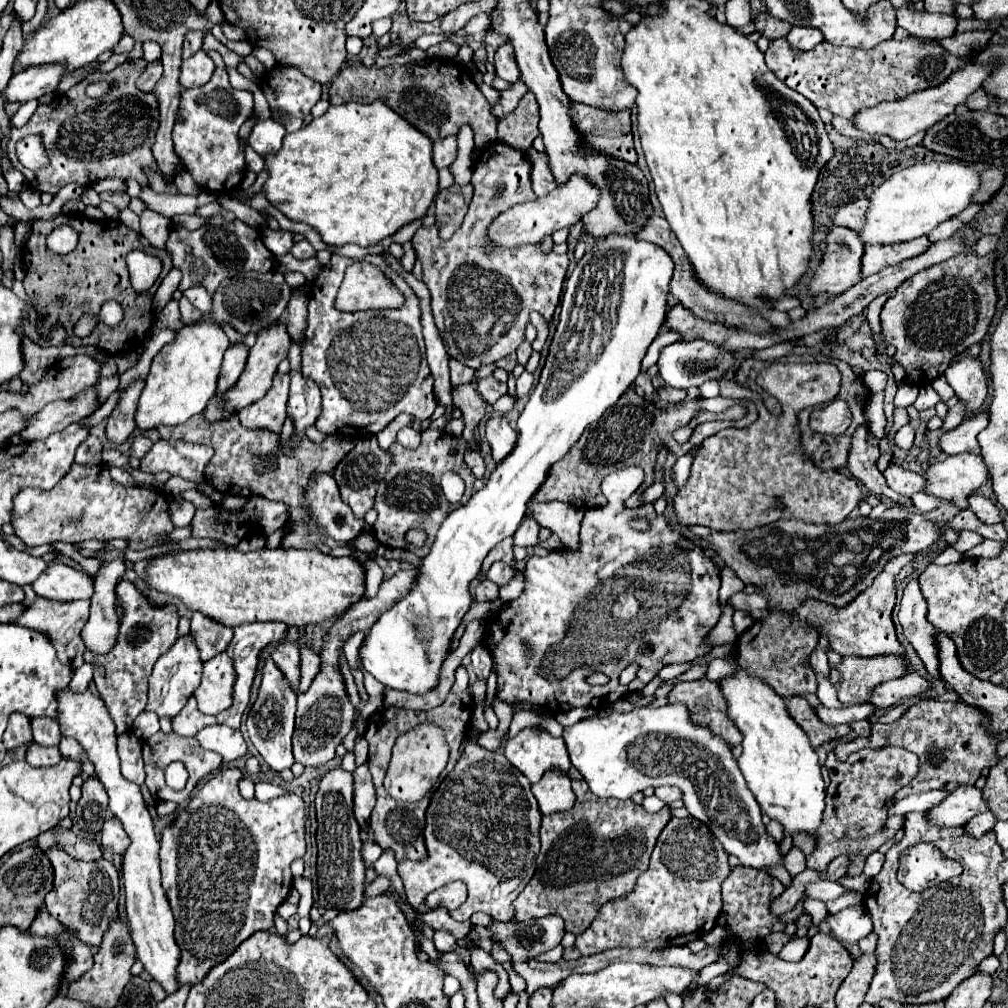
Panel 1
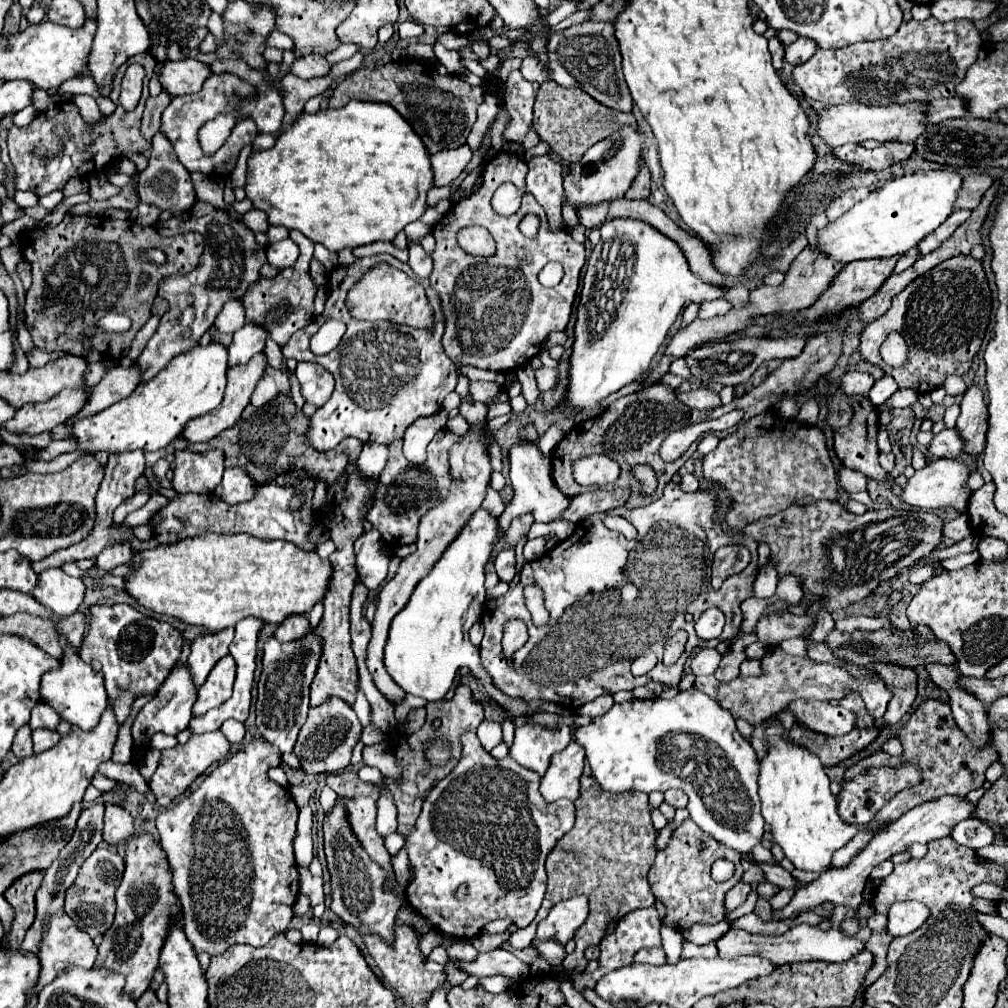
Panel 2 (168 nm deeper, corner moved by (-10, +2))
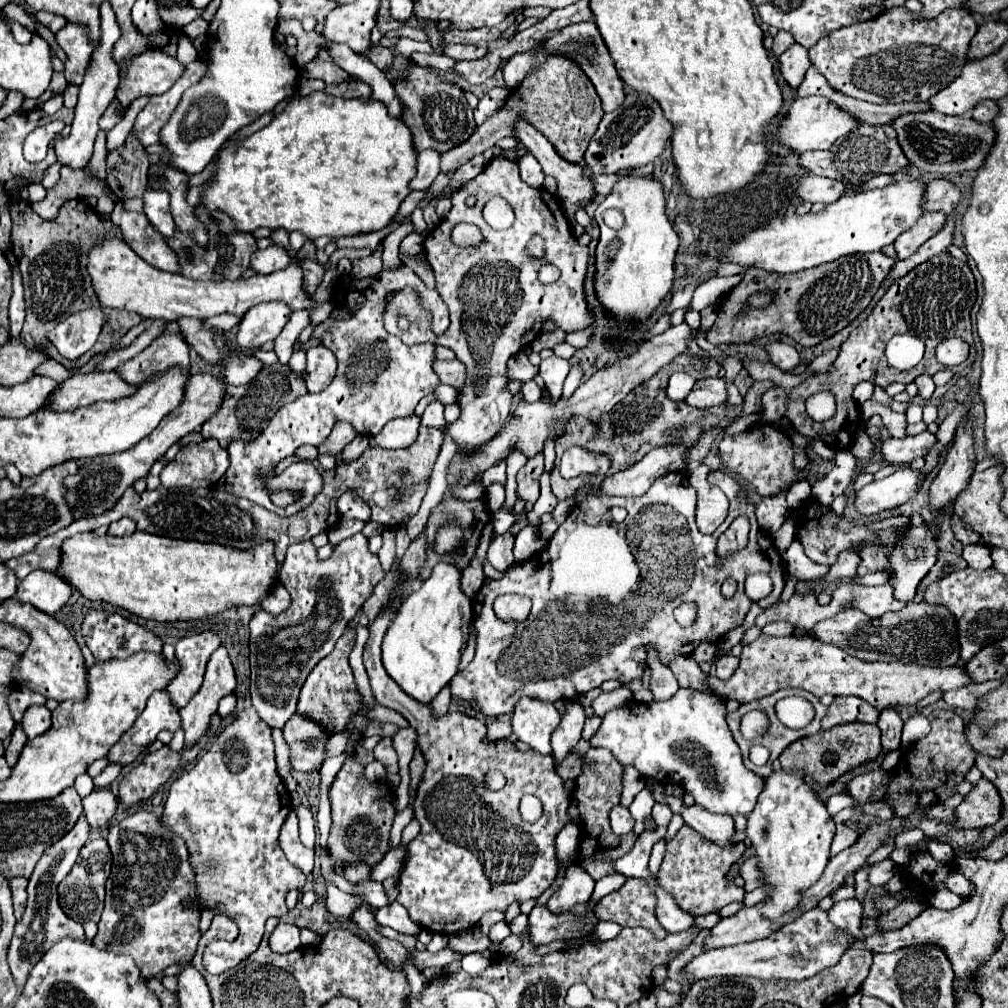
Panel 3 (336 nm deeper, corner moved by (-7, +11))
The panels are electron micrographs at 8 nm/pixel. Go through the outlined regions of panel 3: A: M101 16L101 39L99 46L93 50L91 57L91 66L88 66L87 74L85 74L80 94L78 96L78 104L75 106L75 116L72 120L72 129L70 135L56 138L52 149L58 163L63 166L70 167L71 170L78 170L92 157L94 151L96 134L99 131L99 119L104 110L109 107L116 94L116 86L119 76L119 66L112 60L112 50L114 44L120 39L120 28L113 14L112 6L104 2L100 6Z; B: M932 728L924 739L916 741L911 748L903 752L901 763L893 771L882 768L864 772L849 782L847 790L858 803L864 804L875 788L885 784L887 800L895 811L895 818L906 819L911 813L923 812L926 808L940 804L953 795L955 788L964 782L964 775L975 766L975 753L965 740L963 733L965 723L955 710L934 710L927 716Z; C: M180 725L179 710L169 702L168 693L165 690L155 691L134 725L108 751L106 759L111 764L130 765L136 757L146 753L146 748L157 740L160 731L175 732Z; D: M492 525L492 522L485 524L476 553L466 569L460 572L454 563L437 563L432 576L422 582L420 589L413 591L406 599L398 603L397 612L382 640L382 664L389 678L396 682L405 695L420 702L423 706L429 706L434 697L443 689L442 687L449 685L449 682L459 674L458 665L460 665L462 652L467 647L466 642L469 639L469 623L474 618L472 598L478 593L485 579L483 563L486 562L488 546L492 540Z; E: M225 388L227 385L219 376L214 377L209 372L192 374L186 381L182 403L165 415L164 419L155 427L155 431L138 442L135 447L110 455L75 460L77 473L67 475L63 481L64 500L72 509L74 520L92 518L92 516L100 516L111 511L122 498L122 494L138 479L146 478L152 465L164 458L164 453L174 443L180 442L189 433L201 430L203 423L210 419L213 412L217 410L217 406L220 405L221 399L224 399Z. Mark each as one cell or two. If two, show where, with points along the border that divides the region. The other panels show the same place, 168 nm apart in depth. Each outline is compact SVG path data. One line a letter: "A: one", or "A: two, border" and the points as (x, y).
A: one
B: one
C: one
D: two, border (461, 572), (459, 588), (471, 599)
E: one

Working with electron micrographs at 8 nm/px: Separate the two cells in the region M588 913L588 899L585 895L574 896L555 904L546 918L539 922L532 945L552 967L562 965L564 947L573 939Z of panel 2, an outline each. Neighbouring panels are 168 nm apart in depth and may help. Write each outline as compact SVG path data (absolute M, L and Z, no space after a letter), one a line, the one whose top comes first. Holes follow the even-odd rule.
M585 895L558 902L551 908L546 918L539 922L532 945L555 941L565 947L573 939L576 930L582 926L588 913L588 899Z
M547 941L536 945L535 948L541 955L545 956L545 959L547 959L548 963L551 963L552 967L562 965L565 956L562 944Z

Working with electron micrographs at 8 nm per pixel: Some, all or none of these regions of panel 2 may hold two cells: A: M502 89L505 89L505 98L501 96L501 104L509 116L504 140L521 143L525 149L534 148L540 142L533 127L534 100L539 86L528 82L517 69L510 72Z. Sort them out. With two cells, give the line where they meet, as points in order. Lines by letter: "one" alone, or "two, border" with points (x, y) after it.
A: one

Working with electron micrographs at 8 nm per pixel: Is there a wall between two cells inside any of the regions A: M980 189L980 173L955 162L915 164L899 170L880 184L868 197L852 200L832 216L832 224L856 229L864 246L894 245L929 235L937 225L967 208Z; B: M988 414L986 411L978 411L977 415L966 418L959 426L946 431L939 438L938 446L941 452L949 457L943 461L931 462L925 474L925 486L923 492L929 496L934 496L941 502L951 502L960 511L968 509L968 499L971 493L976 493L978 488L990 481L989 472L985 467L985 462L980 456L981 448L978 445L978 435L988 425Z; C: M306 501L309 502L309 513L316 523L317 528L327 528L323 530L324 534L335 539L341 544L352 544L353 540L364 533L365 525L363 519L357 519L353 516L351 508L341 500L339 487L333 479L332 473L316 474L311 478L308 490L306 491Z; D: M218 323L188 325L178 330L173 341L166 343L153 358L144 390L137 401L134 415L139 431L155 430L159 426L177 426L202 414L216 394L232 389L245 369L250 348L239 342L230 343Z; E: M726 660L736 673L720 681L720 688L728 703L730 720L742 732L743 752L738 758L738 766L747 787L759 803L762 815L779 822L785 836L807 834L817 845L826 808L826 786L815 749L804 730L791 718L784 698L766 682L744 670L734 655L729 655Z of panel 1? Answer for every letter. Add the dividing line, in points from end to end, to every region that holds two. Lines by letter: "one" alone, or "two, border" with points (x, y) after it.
A: two, border (868, 197), (863, 221), (856, 229)
B: two, border (978, 454), (962, 452), (949, 456)
C: one
D: two, border (230, 343), (222, 356), (220, 370), (217, 374), (218, 393)
E: one

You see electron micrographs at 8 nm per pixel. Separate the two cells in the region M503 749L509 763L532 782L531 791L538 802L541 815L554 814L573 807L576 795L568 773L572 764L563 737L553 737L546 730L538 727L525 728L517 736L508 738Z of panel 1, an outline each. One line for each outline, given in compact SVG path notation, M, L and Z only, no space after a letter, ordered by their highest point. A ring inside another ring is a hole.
M538 727L525 728L517 736L508 738L503 749L505 758L509 760L509 763L515 766L532 783L538 782L546 770L560 769L562 773L568 773L572 766L563 737L553 737L546 730Z
M560 769L546 770L538 782L532 783L531 791L538 802L541 815L570 810L576 800L569 773L562 773Z

